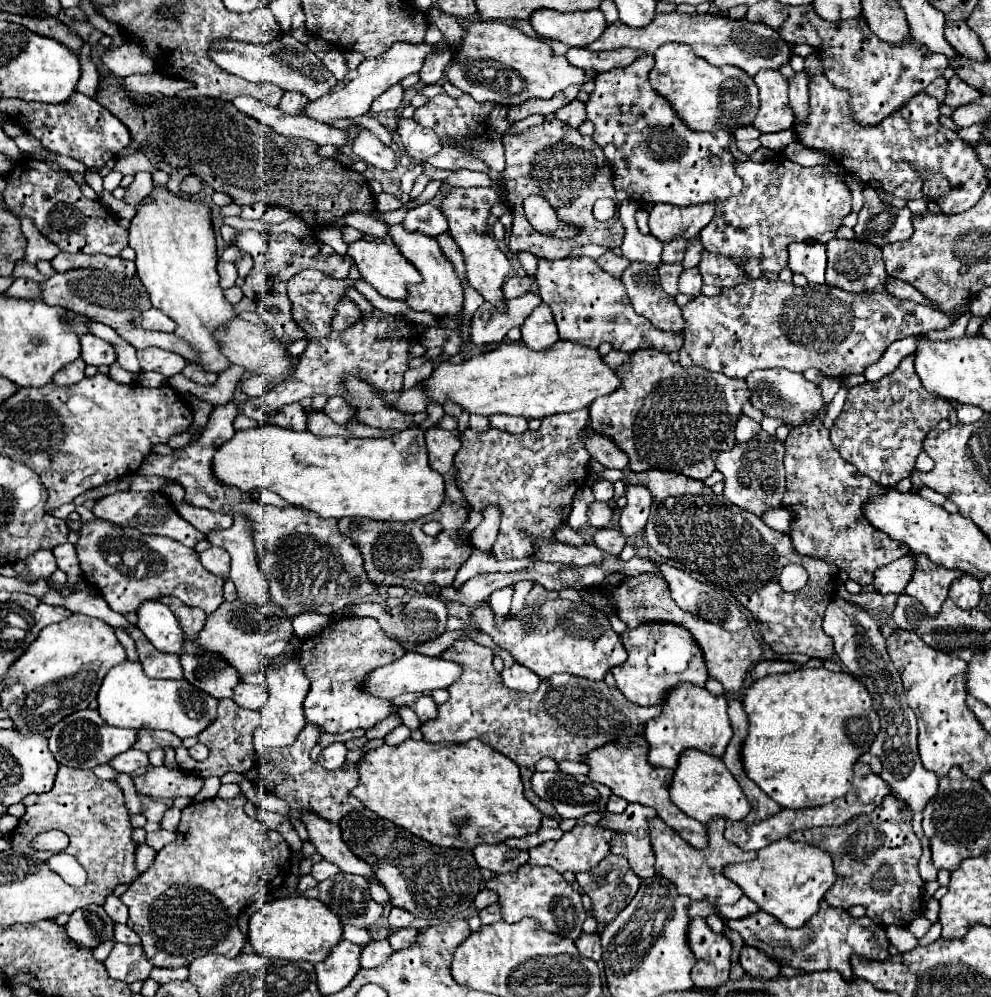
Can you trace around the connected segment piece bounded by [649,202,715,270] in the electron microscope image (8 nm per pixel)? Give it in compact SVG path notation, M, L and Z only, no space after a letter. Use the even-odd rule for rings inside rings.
M703 202L687 208L679 208L673 204L655 204L649 212L649 228L655 238L661 242L669 242L675 238L687 238L691 242L683 268L695 268L701 260L700 232L703 226L715 214L715 202Z

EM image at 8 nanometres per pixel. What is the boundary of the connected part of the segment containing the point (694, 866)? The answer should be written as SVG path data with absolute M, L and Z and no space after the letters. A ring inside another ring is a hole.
M659 816L657 820L651 822L651 842L657 858L655 862L657 874L671 880L677 886L677 892L683 896L689 896L693 902L709 902L713 906L723 906L723 904L735 904L743 896L743 890L735 882L725 878L723 870L735 862L755 860L757 852L745 852L735 844L727 842L723 838L723 830L725 830L723 826L725 826L723 820L711 820L711 824L707 824L709 848L697 850L697 848L691 848L691 844L687 844L673 828L667 828L667 824Z

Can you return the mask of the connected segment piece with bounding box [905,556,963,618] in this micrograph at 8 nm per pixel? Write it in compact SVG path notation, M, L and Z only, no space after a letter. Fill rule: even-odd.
M917 556L917 568L905 588L905 594L923 604L923 608L927 610L927 618L935 618L941 612L941 604L947 598L951 582L959 576L963 576L963 572L939 568L937 564L931 564L927 556Z

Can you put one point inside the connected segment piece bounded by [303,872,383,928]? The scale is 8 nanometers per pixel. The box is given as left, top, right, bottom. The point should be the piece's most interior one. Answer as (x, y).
(348, 896)

